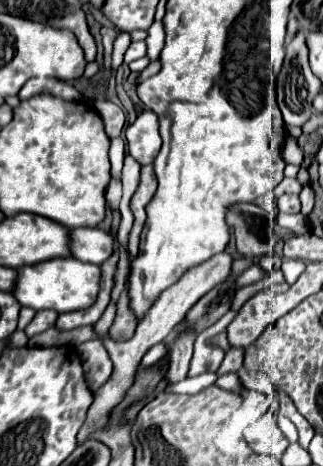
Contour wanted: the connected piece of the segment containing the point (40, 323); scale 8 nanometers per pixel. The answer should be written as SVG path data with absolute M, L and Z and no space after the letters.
M47 310L37 312L35 318L31 320L31 324L25 328L25 334L31 338L31 336L35 336L39 332L45 332L45 330L55 326L55 320L57 320L57 312L47 312Z

